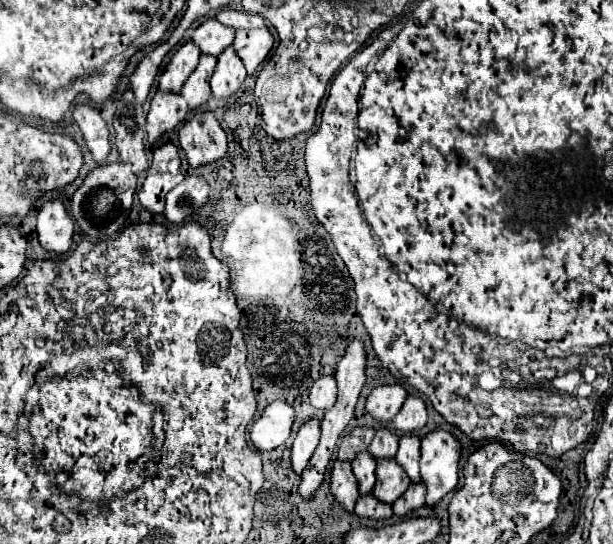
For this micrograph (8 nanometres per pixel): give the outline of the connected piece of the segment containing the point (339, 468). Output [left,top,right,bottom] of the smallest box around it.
[331,460,359,512]

